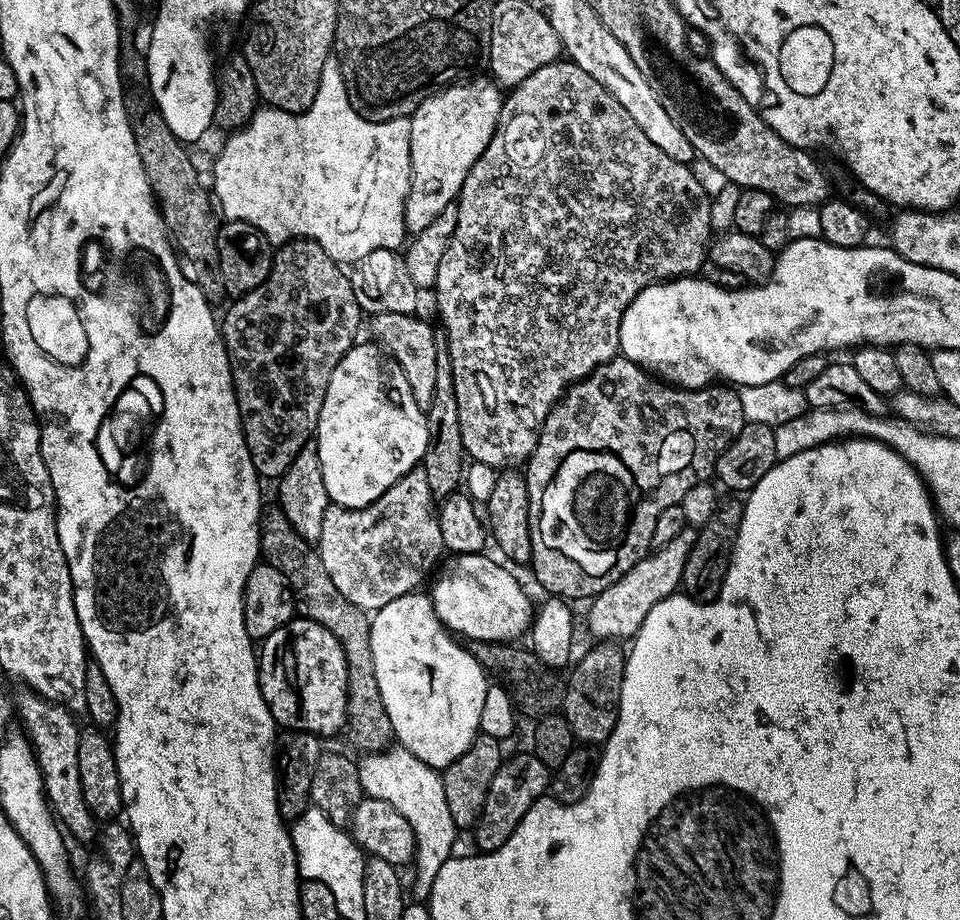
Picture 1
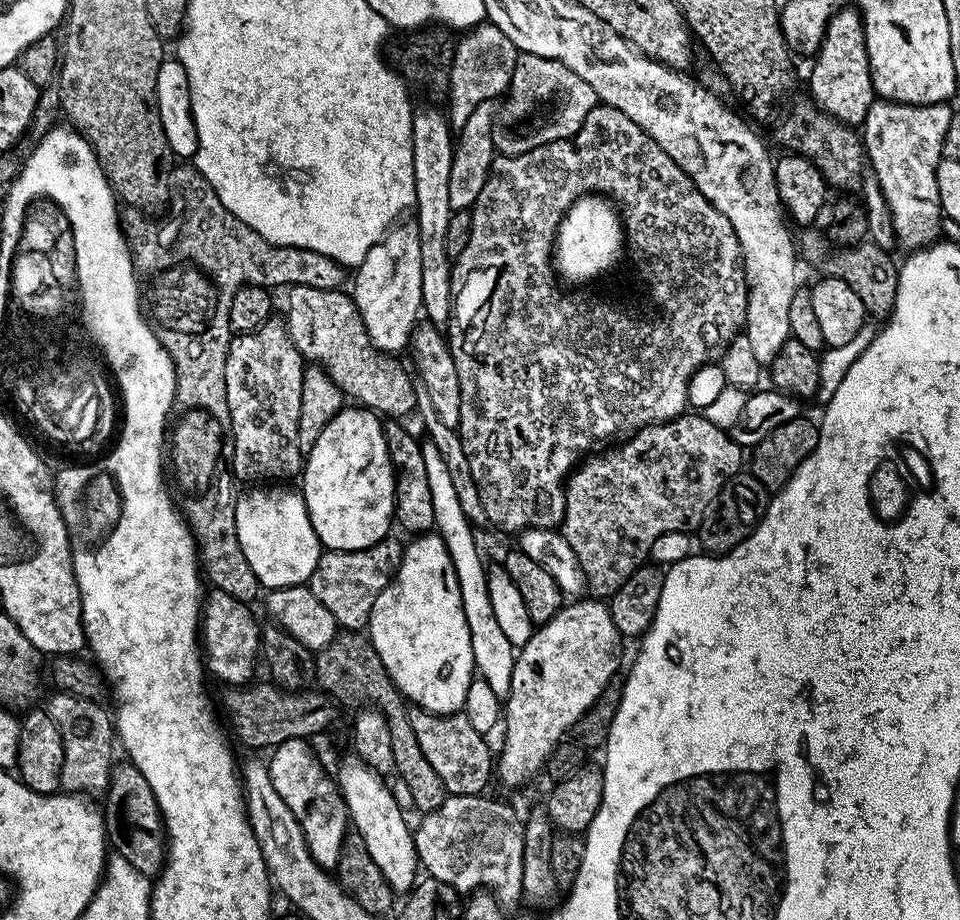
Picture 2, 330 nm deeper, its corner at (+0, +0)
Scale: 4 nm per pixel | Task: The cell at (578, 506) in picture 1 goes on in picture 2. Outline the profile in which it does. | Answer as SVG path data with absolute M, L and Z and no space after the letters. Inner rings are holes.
M703 414L690 415L675 416L662 424L649 424L647 428L631 433L621 448L605 456L589 455L571 473L563 503L562 534L570 542L570 550L578 554L585 585L591 591L593 588L597 597L611 598L622 582L634 574L637 566L649 559L654 542L662 538L662 534L695 533L722 486L726 486L731 476L741 475L743 468L740 467L746 464L745 449L734 442L725 429L708 421Z

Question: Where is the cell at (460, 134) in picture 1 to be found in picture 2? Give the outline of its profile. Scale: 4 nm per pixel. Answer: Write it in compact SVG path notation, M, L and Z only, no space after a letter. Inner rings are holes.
M397 222L388 229L380 241L366 254L366 258L355 269L356 285L350 288L350 295L356 303L358 314L366 326L366 334L370 334L374 347L389 354L400 354L409 347L412 329L418 323L422 312L422 246L416 224Z

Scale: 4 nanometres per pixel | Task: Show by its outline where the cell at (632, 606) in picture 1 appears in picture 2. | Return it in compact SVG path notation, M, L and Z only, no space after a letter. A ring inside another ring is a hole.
M588 599L565 603L558 614L554 614L550 622L539 625L533 631L530 642L517 651L514 674L510 678L510 694L502 704L504 745L498 748L498 759L494 764L495 775L508 788L526 783L539 768L541 771L547 765L550 753L575 729L578 718L582 718L582 714L594 706L598 694L606 690L606 682L621 671L622 637L618 626L614 626L612 609L599 599Z

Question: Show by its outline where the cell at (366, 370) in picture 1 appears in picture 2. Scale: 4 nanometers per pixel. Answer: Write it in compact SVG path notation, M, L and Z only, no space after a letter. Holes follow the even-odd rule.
M345 406L334 418L330 426L318 434L318 442L306 453L303 461L302 495L314 534L318 534L321 545L330 552L353 552L374 546L389 535L388 527L393 527L396 511L396 475L390 462L390 454L384 437L381 417L371 408Z

